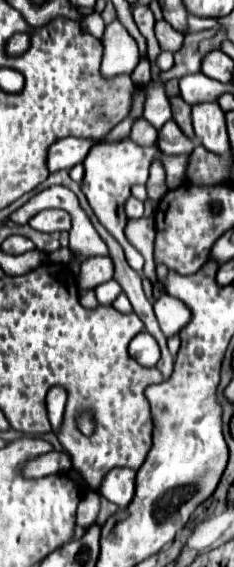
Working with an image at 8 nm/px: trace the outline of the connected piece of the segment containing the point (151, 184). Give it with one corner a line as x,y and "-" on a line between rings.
154,160
152,162
152,168
150,168
150,178
146,182
146,190
148,190
148,198
158,202
166,192
166,182
164,182
164,166
160,160

